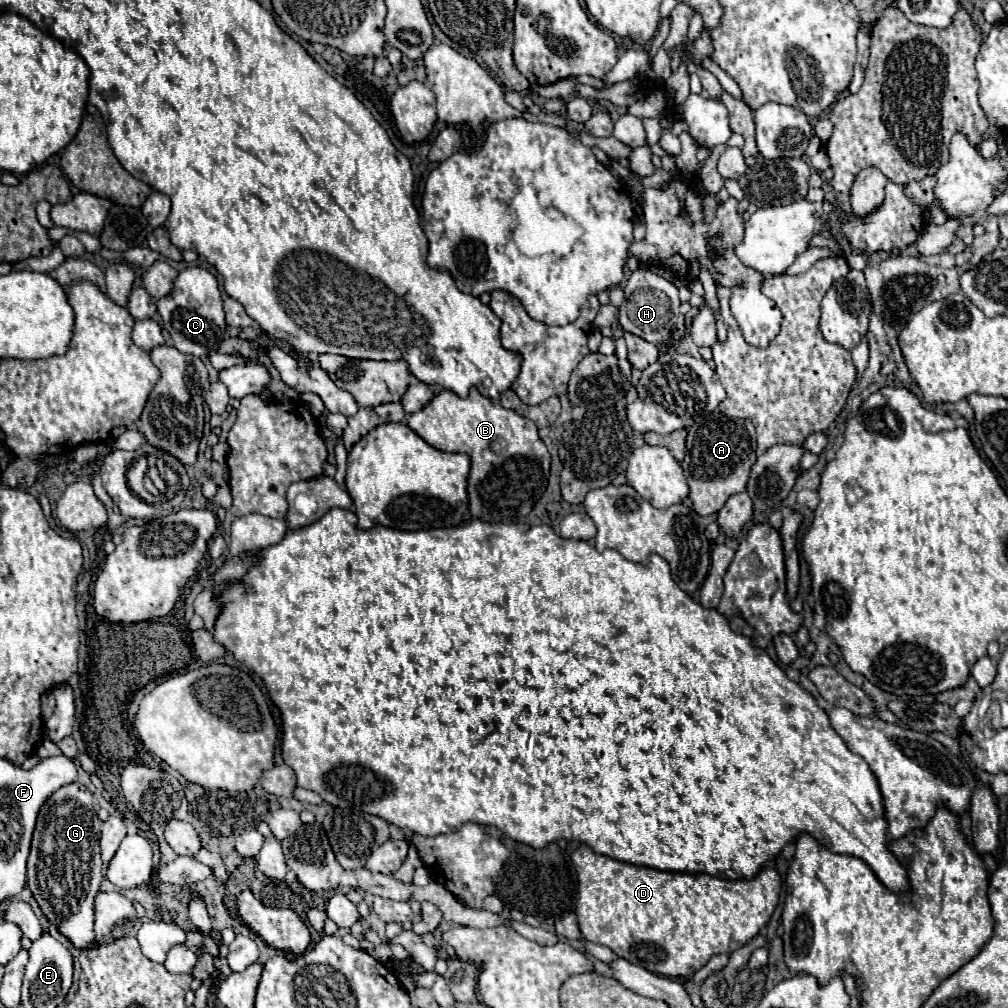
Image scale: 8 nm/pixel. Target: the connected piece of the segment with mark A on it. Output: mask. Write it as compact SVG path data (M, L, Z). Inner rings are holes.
M718 410L712 412L710 416L694 422L692 428L688 428L688 438L686 438L686 458L682 462L682 470L690 488L688 498L692 500L692 510L698 512L700 516L710 516L718 512L726 500L732 494L740 494L746 490L746 482L750 476L750 468L756 462L756 432L750 420L740 420L740 418L728 418L720 414Z

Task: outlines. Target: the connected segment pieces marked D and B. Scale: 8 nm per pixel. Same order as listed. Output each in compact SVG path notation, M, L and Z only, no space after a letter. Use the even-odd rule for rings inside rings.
M582 844L572 854L572 864L578 872L578 904L576 916L584 940L612 948L620 958L638 964L654 974L668 978L690 976L700 970L710 956L730 954L750 942L770 920L780 898L780 874L776 868L762 868L752 880L734 884L708 874L686 872L662 872L656 868L626 864L602 854L596 854L590 846Z
M470 388L466 398L444 390L432 402L406 418L408 426L430 446L442 452L462 452L470 456L468 508L482 522L508 522L530 514L546 490L550 476L550 452L538 436L532 420L502 408L500 402L484 398Z

